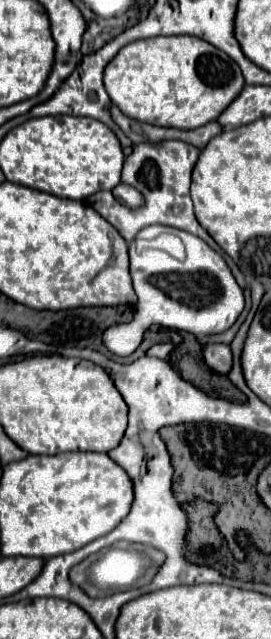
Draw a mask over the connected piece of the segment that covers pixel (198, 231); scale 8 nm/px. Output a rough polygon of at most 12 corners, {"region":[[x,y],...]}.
{"region":[[143,141],[121,181],[145,197],[137,209],[111,191],[85,203],[127,243],[159,223],[219,247],[195,219],[189,197],[199,149]]}

